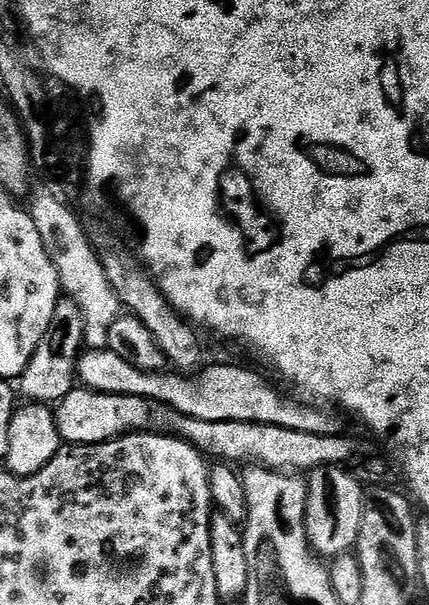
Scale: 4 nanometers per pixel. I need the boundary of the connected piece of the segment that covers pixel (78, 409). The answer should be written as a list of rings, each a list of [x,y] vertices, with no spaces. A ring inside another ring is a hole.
[[[86,387],[73,388],[66,398],[55,405],[56,425],[61,441],[65,445],[105,444],[107,440],[116,440],[120,436],[128,436],[132,432],[146,432],[152,424],[153,401],[145,400],[143,396],[123,396],[122,394],[102,394],[91,392]]]

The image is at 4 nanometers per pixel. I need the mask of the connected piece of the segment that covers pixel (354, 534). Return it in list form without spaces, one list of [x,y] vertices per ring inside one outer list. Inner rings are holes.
[[[340,466],[315,468],[307,477],[308,501],[306,502],[306,530],[308,542],[317,557],[335,558],[351,553],[362,526],[366,488],[359,480]]]

